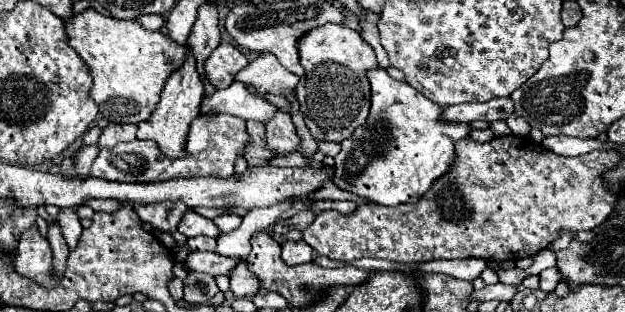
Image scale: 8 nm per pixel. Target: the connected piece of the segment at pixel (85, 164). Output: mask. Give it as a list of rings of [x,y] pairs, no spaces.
[[[87,145],[87,147],[79,149],[77,159],[75,159],[75,161],[77,161],[77,163],[75,163],[75,171],[77,171],[77,175],[87,175],[87,173],[89,173],[89,167],[91,167],[91,163],[95,161],[97,153],[99,153],[97,145]]]

